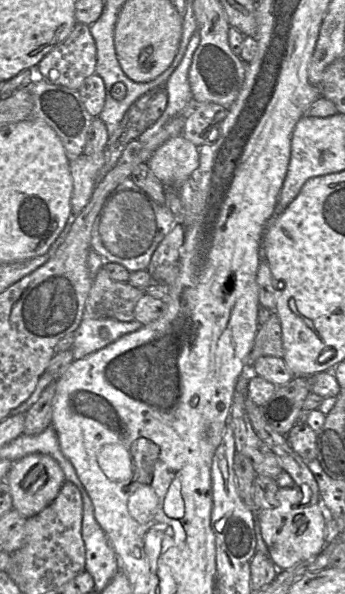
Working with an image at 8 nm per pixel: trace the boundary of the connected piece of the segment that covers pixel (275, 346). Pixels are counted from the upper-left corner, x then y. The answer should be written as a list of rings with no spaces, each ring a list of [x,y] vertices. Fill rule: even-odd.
[[[275,313],[271,314],[264,325],[258,327],[253,347],[246,358],[246,369],[265,356],[284,357],[281,323]]]

